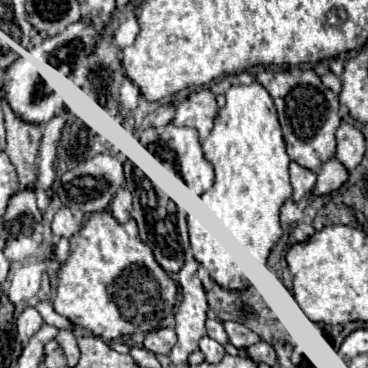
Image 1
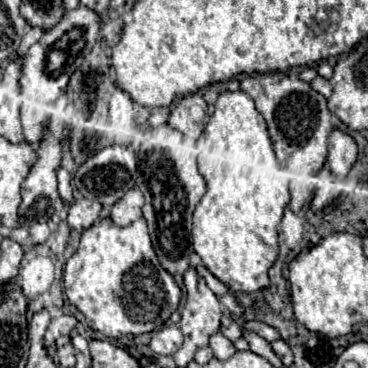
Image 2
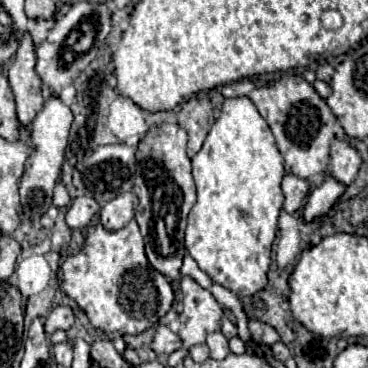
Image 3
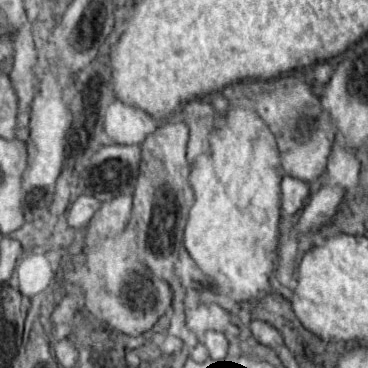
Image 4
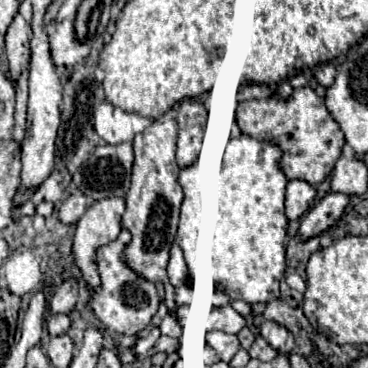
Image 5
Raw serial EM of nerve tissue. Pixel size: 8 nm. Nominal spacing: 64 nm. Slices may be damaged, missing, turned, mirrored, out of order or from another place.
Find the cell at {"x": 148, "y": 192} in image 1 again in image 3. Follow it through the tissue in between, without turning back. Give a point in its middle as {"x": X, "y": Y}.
{"x": 166, "y": 191}

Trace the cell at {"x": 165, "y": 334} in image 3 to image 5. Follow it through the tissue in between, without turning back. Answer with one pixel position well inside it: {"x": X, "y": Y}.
{"x": 169, "y": 345}

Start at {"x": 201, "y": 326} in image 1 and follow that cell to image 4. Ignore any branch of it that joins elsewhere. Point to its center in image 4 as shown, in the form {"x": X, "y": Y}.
{"x": 200, "y": 317}

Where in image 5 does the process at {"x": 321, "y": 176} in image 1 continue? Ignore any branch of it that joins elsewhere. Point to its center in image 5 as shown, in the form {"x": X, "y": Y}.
{"x": 327, "y": 213}

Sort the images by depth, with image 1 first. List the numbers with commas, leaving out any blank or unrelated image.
1, 2, 3, 4, 5

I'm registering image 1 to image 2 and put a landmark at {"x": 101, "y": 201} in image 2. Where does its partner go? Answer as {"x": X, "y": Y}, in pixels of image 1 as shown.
{"x": 89, "y": 209}

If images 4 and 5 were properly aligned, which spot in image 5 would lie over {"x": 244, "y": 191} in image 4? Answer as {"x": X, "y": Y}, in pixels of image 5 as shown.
{"x": 252, "y": 192}

